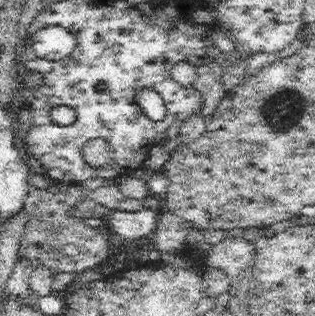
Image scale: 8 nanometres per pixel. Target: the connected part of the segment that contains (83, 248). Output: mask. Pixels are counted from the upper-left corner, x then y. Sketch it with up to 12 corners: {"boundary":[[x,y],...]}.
{"boundary":[[94,175],[66,192],[29,187],[22,256],[53,273],[76,273],[111,257],[106,228],[71,215]]}

